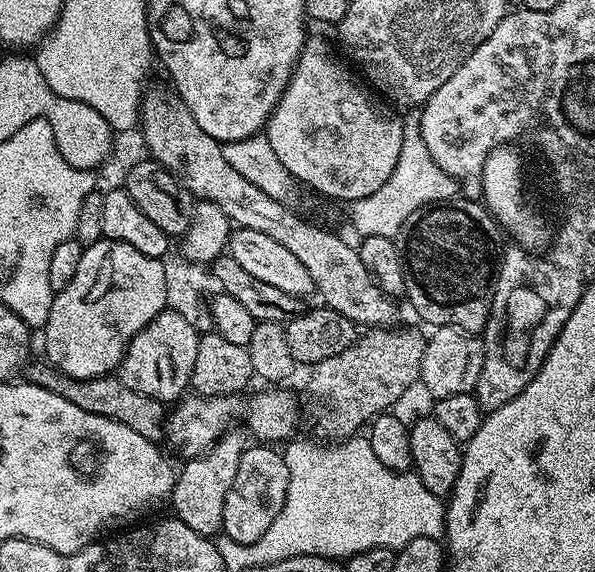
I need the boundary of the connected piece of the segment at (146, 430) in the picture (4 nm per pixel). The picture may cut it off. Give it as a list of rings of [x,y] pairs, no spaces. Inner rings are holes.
[[[49,362],[34,363],[27,363],[24,369],[25,379],[29,383],[40,386],[44,390],[52,390],[52,394],[60,394],[60,398],[68,398],[68,402],[80,406],[80,410],[88,410],[88,414],[100,414],[124,426],[132,426],[132,430],[136,430],[136,434],[140,434],[143,438],[155,442],[163,439],[168,415],[167,405],[163,401],[148,398],[148,394],[139,394],[136,390],[131,390],[129,386],[124,386],[124,382],[117,374],[87,380],[73,380],[60,370],[56,370]]]

